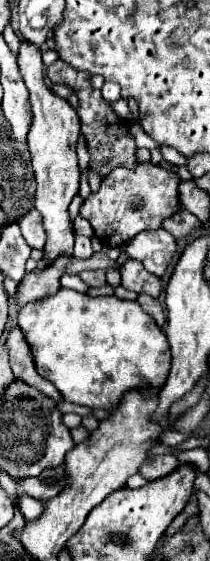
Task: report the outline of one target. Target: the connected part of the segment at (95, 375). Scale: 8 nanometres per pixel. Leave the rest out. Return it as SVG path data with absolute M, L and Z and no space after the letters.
M58 289L58 293L32 301L18 311L18 325L34 355L34 367L40 377L54 383L62 397L90 409L112 411L120 397L136 387L162 387L170 371L170 345L154 319L144 313L136 301L112 297L88 297L74 289Z

